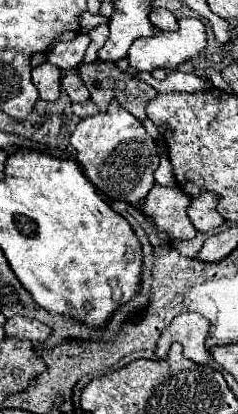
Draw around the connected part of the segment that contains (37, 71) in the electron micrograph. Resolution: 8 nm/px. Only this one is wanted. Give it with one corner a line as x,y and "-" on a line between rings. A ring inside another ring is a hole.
48,61
32,67
32,83
36,85
40,99
56,101
60,95
60,69

